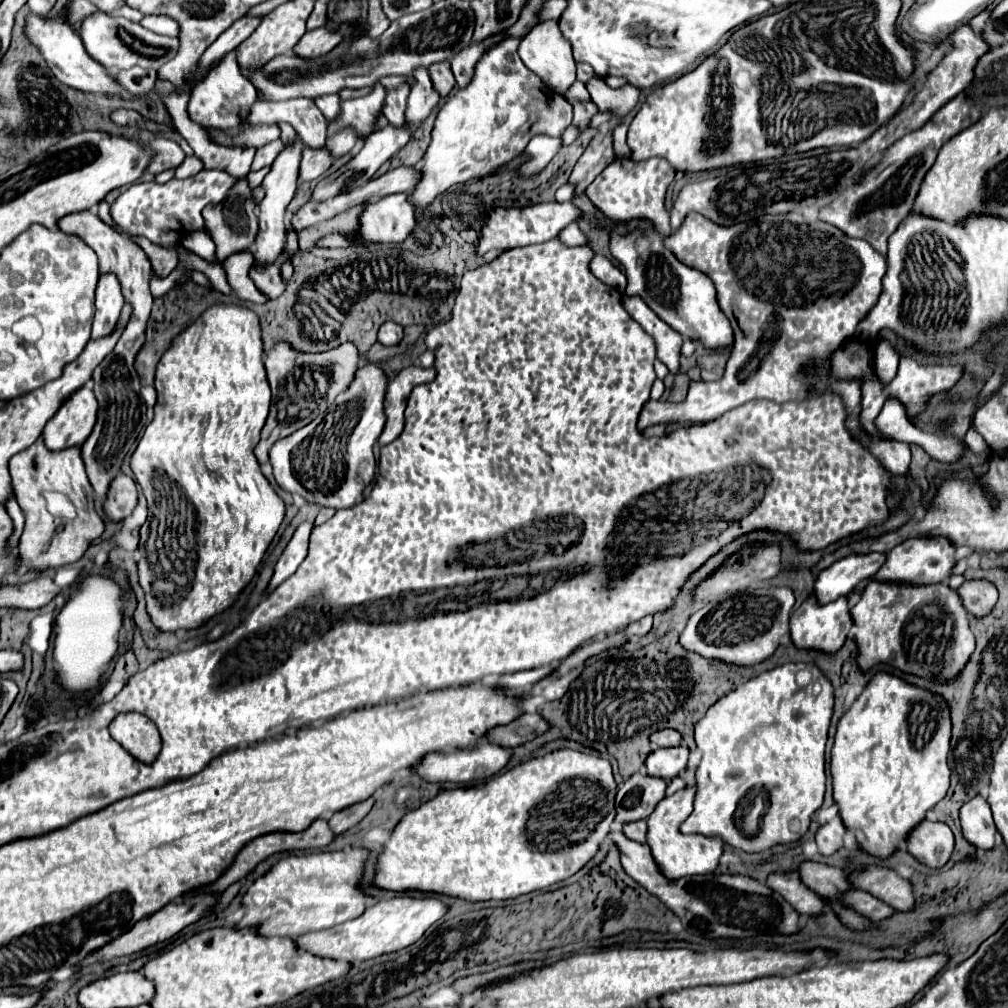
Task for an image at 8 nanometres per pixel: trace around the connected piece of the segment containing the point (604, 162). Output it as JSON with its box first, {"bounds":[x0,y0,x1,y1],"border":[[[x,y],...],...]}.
{"bounds":[570,131,616,195],"border":[[[598,131],[596,137],[590,141],[582,157],[578,159],[570,181],[574,185],[574,195],[582,195],[584,189],[616,159],[612,149],[612,131]]]}

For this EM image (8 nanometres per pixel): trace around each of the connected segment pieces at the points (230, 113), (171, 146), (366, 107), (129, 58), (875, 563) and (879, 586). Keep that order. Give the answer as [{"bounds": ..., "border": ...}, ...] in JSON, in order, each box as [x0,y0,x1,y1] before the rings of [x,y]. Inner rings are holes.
[{"bounds":[188,51,256,129],"border":[[[230,51],[226,57],[222,57],[220,65],[208,73],[208,77],[198,83],[192,91],[190,103],[188,103],[188,115],[192,121],[200,123],[202,127],[218,127],[218,129],[236,129],[240,121],[244,121],[250,113],[250,105],[256,101],[256,89],[254,85],[242,77],[236,55]]]},{"bounds":[148,139,184,175],"border":[[[150,139],[150,149],[156,151],[154,161],[148,167],[148,173],[158,175],[166,169],[176,169],[184,161],[184,151],[170,139]]]},{"bounds":[328,83,386,141],"border":[[[376,83],[374,93],[344,101],[342,103],[342,117],[336,123],[328,125],[328,135],[336,135],[338,129],[352,129],[358,137],[358,141],[366,141],[366,137],[374,131],[374,123],[378,121],[378,115],[382,111],[382,103],[386,97],[386,89]]]},{"bounds":[80,11,178,71],"border":[[[102,11],[84,19],[82,29],[80,29],[80,39],[88,55],[96,59],[98,63],[102,63],[106,69],[130,69],[138,65],[138,67],[158,71],[166,61],[170,61],[176,55],[176,49],[178,49],[176,37],[156,35],[138,23],[132,23],[122,17],[108,17]]]},{"bounds":[812,553,886,605],"border":[[[868,553],[868,555],[848,555],[828,569],[824,569],[812,589],[818,605],[826,605],[836,601],[842,595],[848,595],[854,585],[864,579],[870,579],[886,561],[884,553]]]},{"bounds":[850,583,974,681],"border":[[[868,583],[866,591],[862,593],[860,601],[850,609],[852,621],[856,625],[854,641],[858,647],[856,663],[860,671],[870,671],[874,665],[884,663],[900,669],[908,675],[918,675],[924,679],[934,681],[954,681],[958,673],[966,667],[966,661],[970,661],[970,653],[974,653],[974,635],[968,627],[968,613],[964,605],[960,603],[960,597],[956,591],[952,591],[948,585],[890,585],[890,583]]]}]

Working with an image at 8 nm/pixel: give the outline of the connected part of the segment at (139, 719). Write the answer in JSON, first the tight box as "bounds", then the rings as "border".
{"bounds":[110,713,160,763],"border":[[[122,713],[110,723],[110,735],[124,745],[124,749],[144,763],[154,763],[160,753],[160,733],[156,725],[138,713]]]}

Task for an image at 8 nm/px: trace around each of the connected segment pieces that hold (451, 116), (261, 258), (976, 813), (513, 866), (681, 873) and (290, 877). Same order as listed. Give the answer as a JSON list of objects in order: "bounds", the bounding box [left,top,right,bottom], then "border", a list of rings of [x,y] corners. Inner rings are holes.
[{"bounds":[410,39,572,245],"border":[[[506,39],[484,53],[470,85],[450,97],[438,111],[432,141],[422,157],[420,181],[410,193],[410,203],[416,211],[412,237],[418,245],[430,245],[432,241],[430,229],[422,219],[438,195],[452,185],[494,175],[502,165],[518,157],[534,135],[558,137],[572,123],[572,105],[562,95],[550,99],[540,77],[518,63],[518,43],[520,39]]]},{"bounds":[254,139,302,265],"border":[[[294,139],[292,143],[286,143],[284,149],[278,153],[278,157],[274,159],[270,173],[264,177],[262,181],[262,189],[264,189],[264,199],[260,201],[260,231],[256,237],[256,253],[254,253],[254,263],[258,265],[266,265],[266,263],[274,263],[274,259],[280,255],[282,245],[284,245],[284,237],[286,237],[286,225],[284,225],[284,213],[288,203],[292,201],[294,193],[296,193],[296,179],[298,179],[298,165],[300,165],[300,157],[302,157],[302,141]]]},{"bounds":[960,797,996,851],"border":[[[974,797],[960,809],[962,833],[978,851],[988,851],[996,841],[996,825],[984,797]]]},{"bounds":[372,749,616,903],"border":[[[560,749],[554,753],[548,753],[544,757],[536,757],[530,759],[526,763],[516,765],[514,769],[510,769],[508,773],[502,775],[494,775],[478,785],[472,787],[460,787],[460,789],[452,789],[452,791],[442,791],[438,793],[434,799],[422,803],[418,809],[408,811],[400,823],[394,827],[394,831],[390,833],[390,841],[386,841],[386,845],[382,847],[382,853],[376,859],[376,873],[374,873],[374,881],[372,885],[378,889],[386,889],[386,891],[398,891],[398,893],[408,893],[408,891],[420,891],[426,895],[446,895],[446,897],[458,897],[464,899],[468,903],[478,903],[478,901],[504,901],[504,899],[516,899],[520,895],[550,887],[554,883],[560,883],[568,877],[572,877],[576,871],[580,871],[598,851],[600,841],[608,835],[610,831],[610,823],[614,821],[616,815],[616,807],[614,807],[614,797],[616,797],[616,783],[614,783],[614,775],[612,775],[612,767],[606,759],[602,757],[594,757],[591,753],[580,751],[572,751],[572,749]]]},{"bounds":[646,787,722,879],"border":[[[684,787],[678,793],[666,797],[658,809],[646,819],[648,821],[648,845],[652,849],[654,861],[660,867],[660,873],[666,875],[666,879],[680,879],[680,877],[694,877],[694,875],[710,875],[718,867],[718,859],[722,855],[722,841],[718,837],[704,837],[704,835],[682,835],[680,823],[686,819],[686,815],[692,811],[694,803],[694,787]]]},{"bounds":[234,847,368,939],"border":[[[354,847],[336,853],[308,853],[288,855],[278,861],[264,877],[256,879],[246,895],[242,907],[246,909],[234,929],[256,929],[258,937],[290,937],[296,939],[308,931],[320,931],[364,913],[366,895],[358,889],[368,851]]]}]

